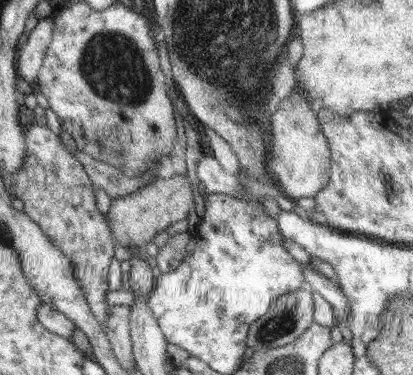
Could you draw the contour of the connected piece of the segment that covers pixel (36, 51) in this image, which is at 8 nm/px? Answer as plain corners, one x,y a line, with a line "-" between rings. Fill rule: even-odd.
44,18
28,34
24,46
16,50
16,72
30,86
36,84
38,70
42,68
42,60
46,56
46,48
50,46
50,40
52,40
52,20

